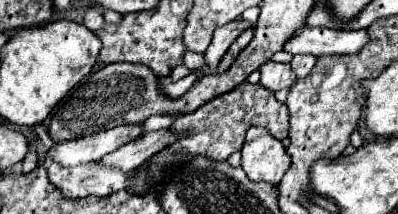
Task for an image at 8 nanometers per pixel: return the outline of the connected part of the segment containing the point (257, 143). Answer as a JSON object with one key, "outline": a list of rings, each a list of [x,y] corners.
{"outline":[[[252,126],[246,132],[242,148],[242,168],[252,182],[280,184],[284,172],[290,168],[290,156],[282,142],[266,128]]]}

